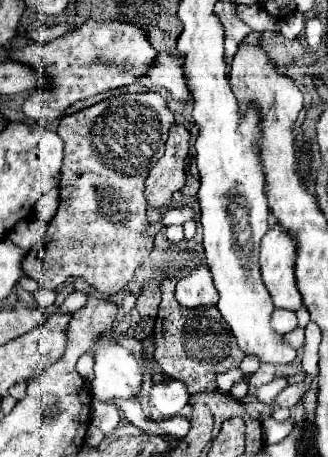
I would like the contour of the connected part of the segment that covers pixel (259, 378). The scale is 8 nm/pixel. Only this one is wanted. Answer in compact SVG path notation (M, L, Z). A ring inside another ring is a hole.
M261 364L257 374L253 374L253 386L261 386L265 382L271 382L275 378L275 364Z

